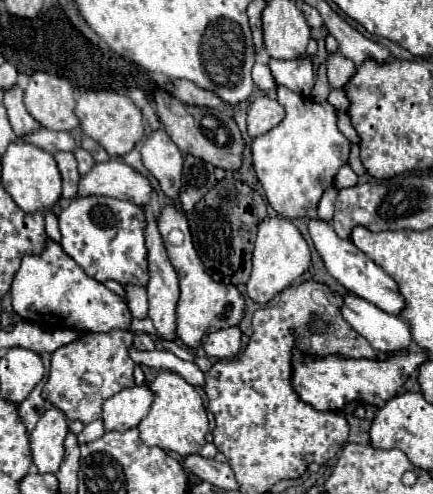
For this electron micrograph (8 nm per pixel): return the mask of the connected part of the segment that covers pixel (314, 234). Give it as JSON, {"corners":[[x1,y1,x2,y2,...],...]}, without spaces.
{"corners":[[311,218,311,222,309,222,309,234,311,234,311,240,313,240,319,256,325,262,325,268,329,270,329,274,341,286,345,286,353,294,365,298,367,302,375,304,377,308,381,308,387,314,399,316,403,312,403,308,407,304,405,304,403,294,399,292,399,286,395,284,395,280,383,268,379,268,371,258,367,258,359,248,355,248,355,244,351,244,349,240,341,240,335,234,335,230,333,230,333,226,329,222,323,222,319,218]]}

